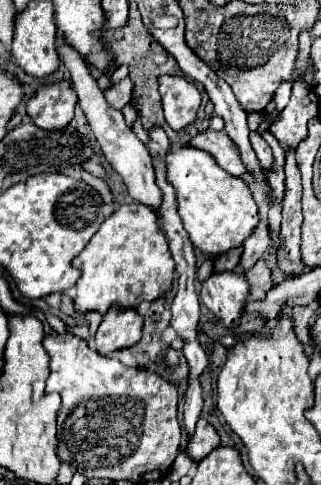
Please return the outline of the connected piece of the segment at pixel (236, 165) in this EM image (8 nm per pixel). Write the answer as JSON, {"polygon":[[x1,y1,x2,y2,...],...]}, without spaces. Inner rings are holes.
{"polygon":[[223,131,199,133,195,139,191,139,189,145,197,147,197,149,205,149,207,153,211,153,215,157,215,161,219,163,219,167,225,167,231,175,243,177,249,173,249,169,241,161,237,145]]}

